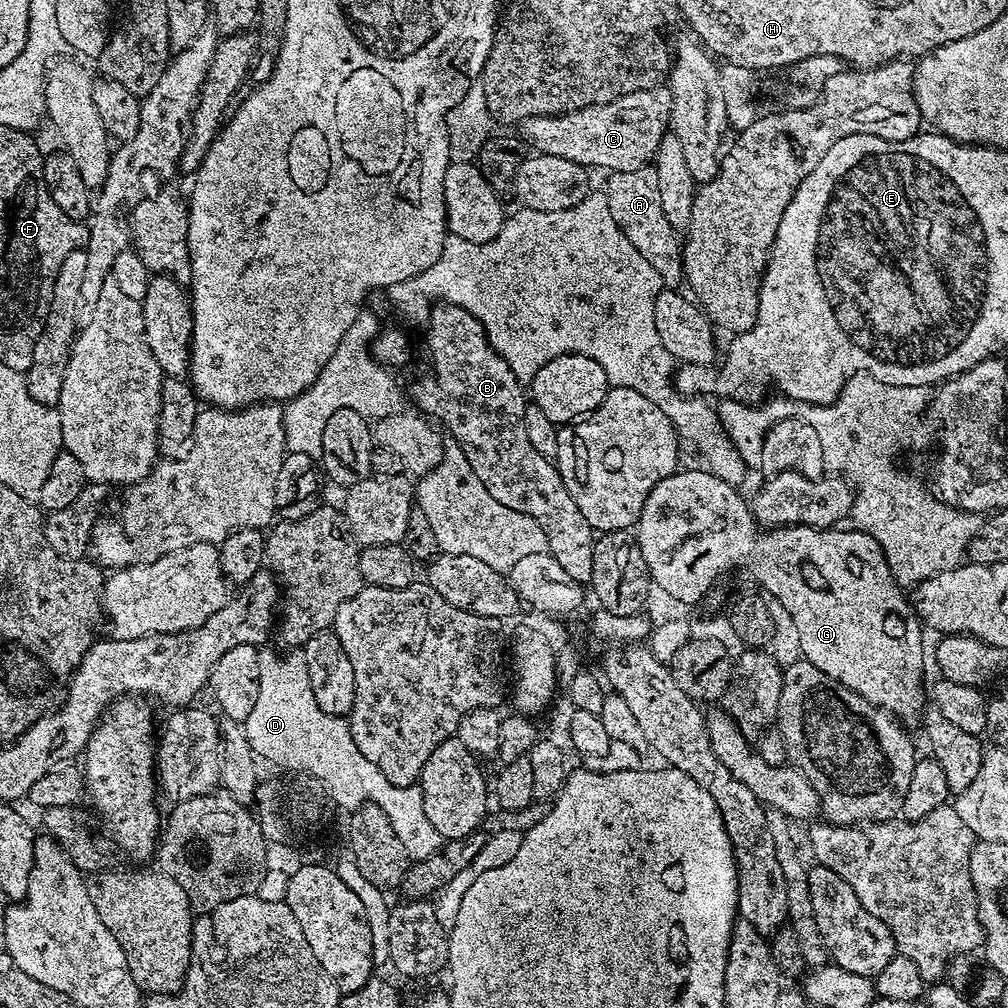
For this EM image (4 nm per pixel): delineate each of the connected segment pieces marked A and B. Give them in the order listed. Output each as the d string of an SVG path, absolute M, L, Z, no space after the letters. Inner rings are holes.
M645 166L638 170L626 170L625 172L614 172L607 177L608 188L606 195L610 202L610 214L614 214L614 222L626 234L626 238L636 249L644 255L646 262L658 270L661 285L665 288L679 289L684 280L684 253L682 251L682 240L678 235L677 229L670 226L666 219L666 213L662 210L662 194L658 190L658 174L655 167Z
M447 302L437 303L431 312L432 317L428 320L428 356L432 359L432 373L422 377L413 386L412 392L410 388L411 399L412 396L416 399L415 407L421 413L435 418L446 430L448 427L452 438L466 454L474 474L478 474L478 482L486 486L492 498L502 502L502 506L522 512L538 522L548 539L548 551L552 553L558 566L562 566L562 570L566 570L566 574L570 574L574 582L591 585L594 570L594 530L588 525L586 518L582 518L578 502L570 498L570 490L566 490L555 463L540 454L526 434L526 392L525 389L524 392L520 389L523 388L522 381L492 348L477 316L462 306Z

